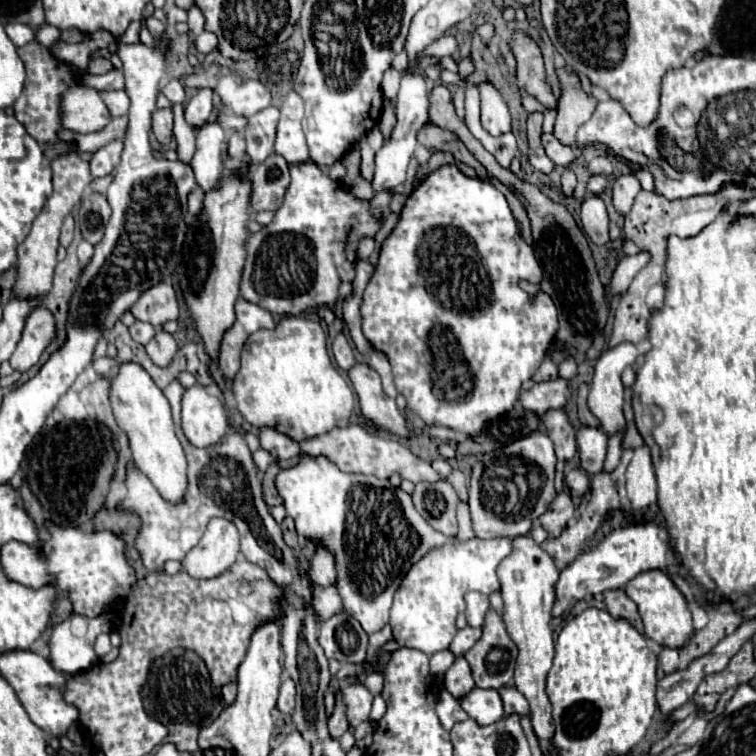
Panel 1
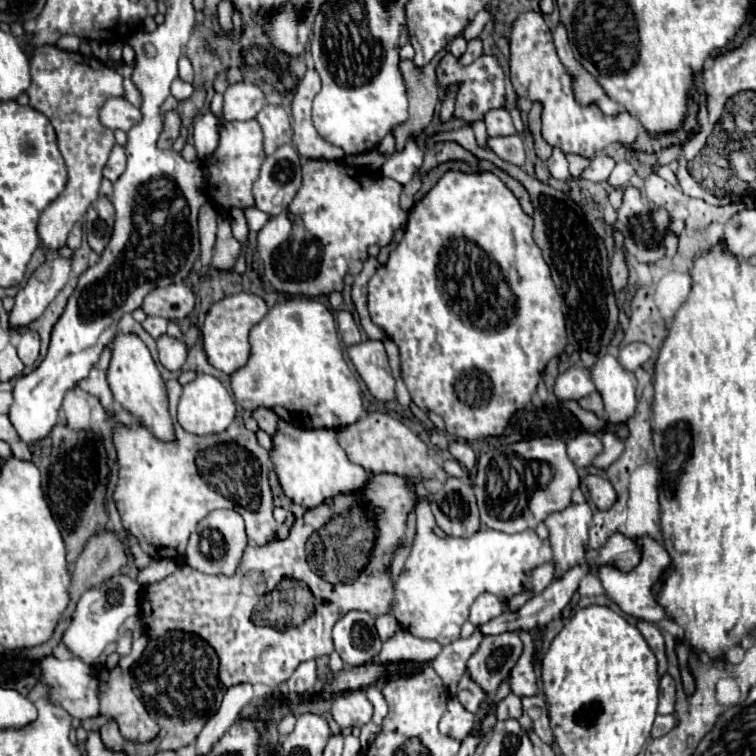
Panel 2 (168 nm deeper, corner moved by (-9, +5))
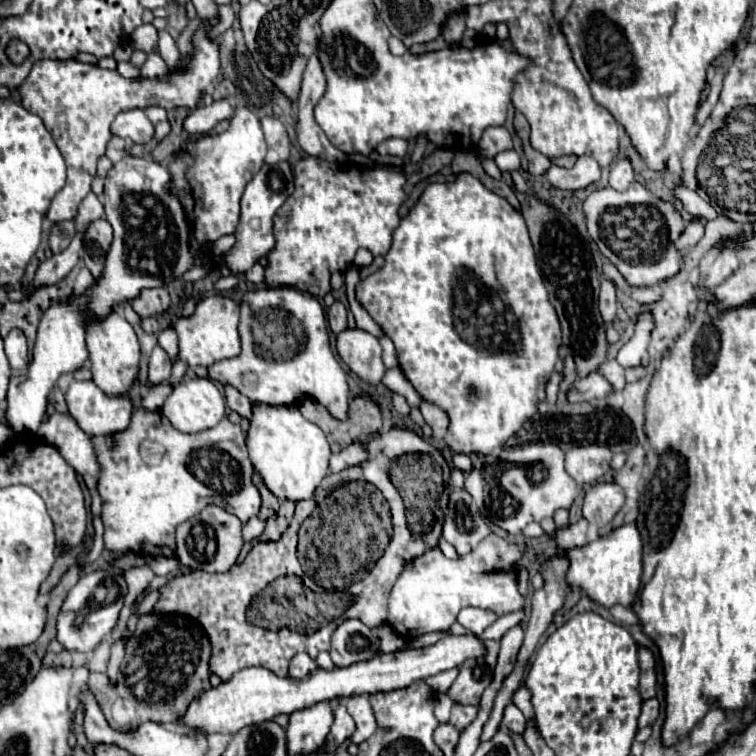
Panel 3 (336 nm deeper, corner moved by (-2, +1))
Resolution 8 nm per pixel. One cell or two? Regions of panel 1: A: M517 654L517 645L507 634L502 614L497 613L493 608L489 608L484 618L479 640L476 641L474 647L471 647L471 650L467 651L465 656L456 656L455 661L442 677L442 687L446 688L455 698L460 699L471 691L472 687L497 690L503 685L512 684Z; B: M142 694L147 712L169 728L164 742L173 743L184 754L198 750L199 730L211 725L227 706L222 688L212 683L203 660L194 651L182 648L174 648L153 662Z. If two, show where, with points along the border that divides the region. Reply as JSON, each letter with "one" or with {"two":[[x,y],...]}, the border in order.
{"A":{"two":[[464,656],[469,664],[472,679],[476,686]]},"B":"one"}

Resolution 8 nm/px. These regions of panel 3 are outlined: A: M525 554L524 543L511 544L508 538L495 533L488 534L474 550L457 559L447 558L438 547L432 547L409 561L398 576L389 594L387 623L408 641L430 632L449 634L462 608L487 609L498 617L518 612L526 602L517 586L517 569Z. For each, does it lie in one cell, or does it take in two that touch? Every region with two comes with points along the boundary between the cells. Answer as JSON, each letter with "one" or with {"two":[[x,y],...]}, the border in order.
{"A":"one"}

